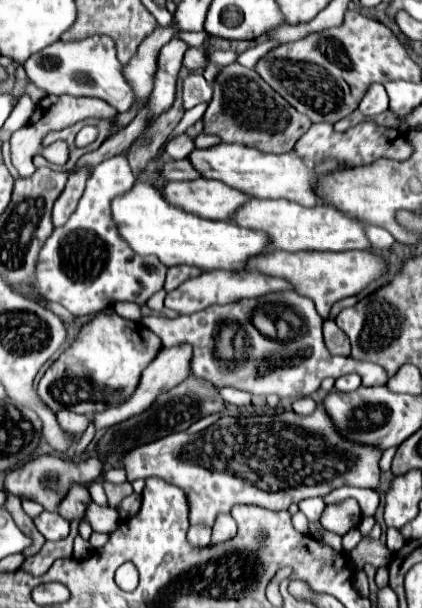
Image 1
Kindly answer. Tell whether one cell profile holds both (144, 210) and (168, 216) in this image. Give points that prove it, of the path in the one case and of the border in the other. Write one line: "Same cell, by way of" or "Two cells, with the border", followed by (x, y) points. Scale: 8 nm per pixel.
Same cell, by way of (156, 218)

